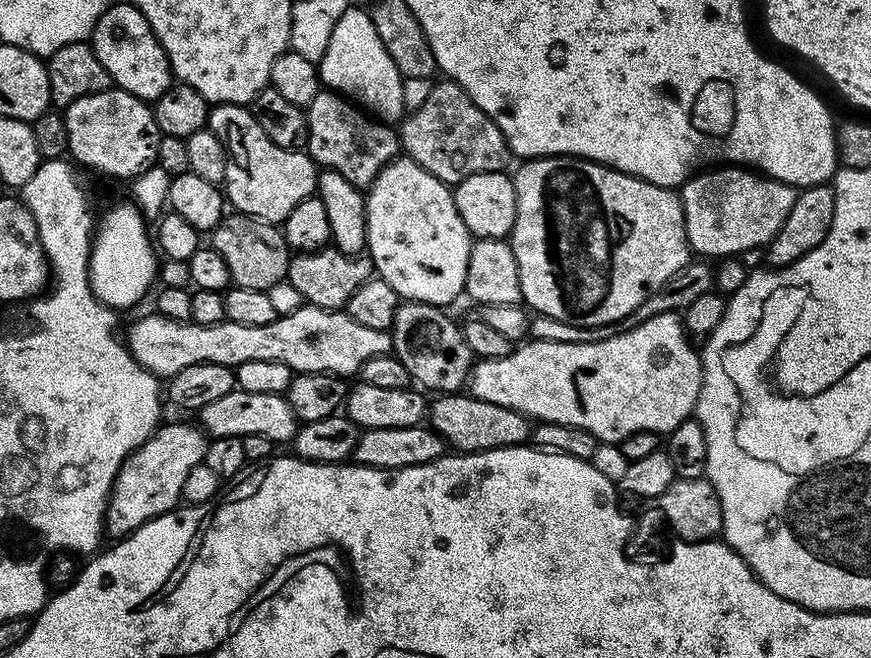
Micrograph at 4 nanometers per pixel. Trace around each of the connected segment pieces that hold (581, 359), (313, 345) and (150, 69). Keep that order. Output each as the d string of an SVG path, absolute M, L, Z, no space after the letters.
M667 312L666 314L658 314L646 322L642 322L642 326L638 326L634 330L625 331L614 338L606 338L602 342L594 342L593 344L567 344L566 342L532 340L531 342L524 342L519 346L513 347L512 352L506 354L506 358L477 359L470 377L470 392L471 395L482 398L482 402L494 402L498 406L506 406L510 410L518 410L533 421L574 426L575 428L581 428L590 434L594 434L597 442L619 444L621 440L625 440L627 436L635 432L667 434L677 428L682 421L689 419L696 411L698 394L702 386L703 369L701 353L698 351L697 345L690 339L688 331L685 330L683 319L677 313Z
M305 306L294 310L294 314L289 316L277 316L274 322L266 322L266 326L242 326L225 319L214 326L198 326L159 314L151 315L140 316L129 326L126 347L132 357L157 378L171 378L178 374L178 370L186 370L186 366L194 366L198 362L214 362L233 370L242 362L282 362L290 366L293 373L331 372L334 376L348 378L351 372L352 375L359 373L366 358L387 356L392 352L391 331L369 330L367 326L358 326L358 322L351 320L344 310Z
M118 2L98 18L90 37L90 43L98 62L106 66L113 85L140 100L155 102L174 83L172 67L166 58L166 50L158 42L150 22L130 2Z

